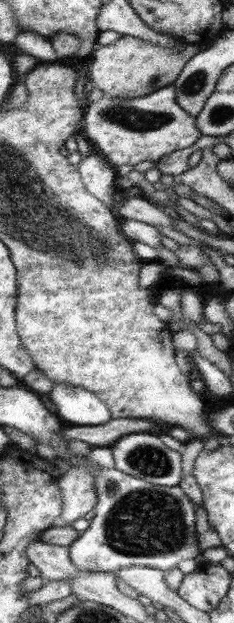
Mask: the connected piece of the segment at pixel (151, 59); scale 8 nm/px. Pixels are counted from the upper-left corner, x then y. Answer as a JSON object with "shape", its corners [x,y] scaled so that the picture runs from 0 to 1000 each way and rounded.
{"shape":[[[526,56],[526,61],[500,64],[491,71],[466,71],[466,74],[415,71],[389,90],[380,127],[402,132],[410,141],[483,157],[568,159],[637,154],[650,148],[748,133],[799,100],[885,77],[893,74],[880,67],[808,69],[791,82],[739,82],[714,75],[654,72],[615,63]]]}

